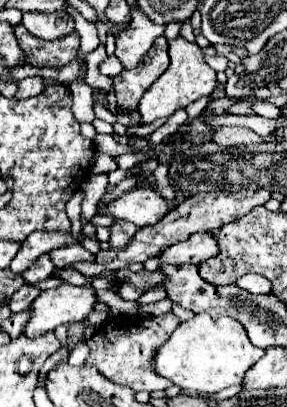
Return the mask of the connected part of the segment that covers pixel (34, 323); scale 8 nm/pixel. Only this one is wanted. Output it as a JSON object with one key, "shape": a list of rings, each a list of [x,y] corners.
{"shape":[[[62,285],[52,291],[40,293],[30,305],[30,319],[24,325],[22,335],[40,337],[58,325],[72,325],[88,317],[94,309],[94,289]]]}

